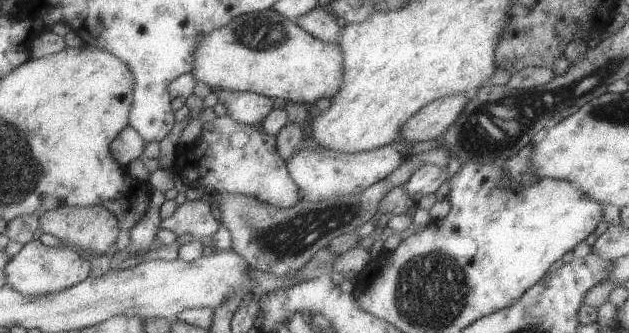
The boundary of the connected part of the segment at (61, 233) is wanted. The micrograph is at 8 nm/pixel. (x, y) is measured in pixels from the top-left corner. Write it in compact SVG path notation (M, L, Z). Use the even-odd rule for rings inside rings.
M99 205L93 207L64 206L60 209L50 210L41 215L40 223L40 233L51 234L60 241L77 245L95 255L106 253L109 247L115 243L120 231L113 213Z

